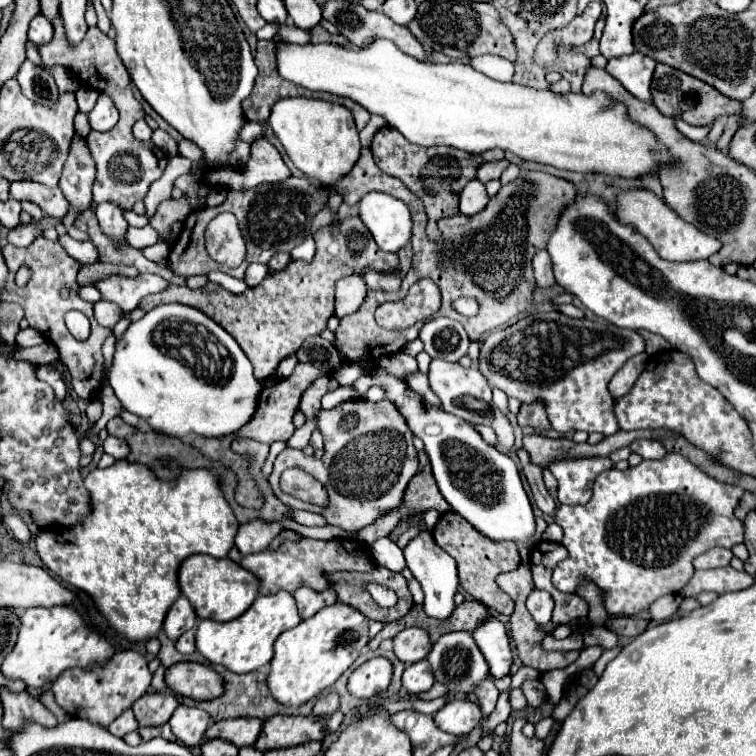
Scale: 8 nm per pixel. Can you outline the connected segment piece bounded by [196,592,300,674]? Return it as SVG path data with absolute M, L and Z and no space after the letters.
M278 592L272 596L258 596L256 602L236 620L232 622L214 622L214 620L198 620L196 626L196 650L210 660L212 664L222 664L232 672L252 672L270 662L276 638L300 624L300 616L296 610L296 600L290 592Z

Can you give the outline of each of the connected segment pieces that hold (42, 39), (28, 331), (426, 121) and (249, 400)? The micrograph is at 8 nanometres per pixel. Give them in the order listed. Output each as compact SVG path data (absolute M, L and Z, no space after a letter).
M38 14L32 22L30 22L30 30L28 30L28 40L34 44L34 46L42 46L42 44L48 44L54 36L54 28L52 24L48 24L48 20Z
M30 326L20 330L16 335L16 343L20 344L20 346L36 346L36 344L42 344L42 342L44 342L44 334L36 332Z
M274 36L276 64L284 80L294 82L312 92L328 92L342 98L350 98L366 108L370 114L382 116L388 126L402 132L402 136L418 146L454 146L470 154L482 154L492 148L510 150L522 160L534 160L552 164L556 168L574 172L602 172L610 176L638 178L648 172L658 172L658 164L668 160L668 154L650 130L634 124L626 116L624 104L614 102L604 92L592 96L584 94L556 94L552 90L534 90L514 82L498 82L482 72L476 72L470 64L448 62L420 62L402 50L394 42L376 38L364 48L344 48L336 44L292 44Z
M160 304L144 318L130 324L116 344L108 378L122 408L146 418L156 432L176 438L222 438L238 432L244 424L248 424L248 420L252 420L252 412L256 412L256 400L262 390L262 384L252 374L250 360L236 340L200 310L184 304Z

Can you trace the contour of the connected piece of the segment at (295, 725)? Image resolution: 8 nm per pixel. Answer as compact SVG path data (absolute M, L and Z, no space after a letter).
M334 712L330 716L272 716L264 720L254 748L268 752L272 748L288 748L312 740L324 740L326 734L340 728L342 718L342 712Z

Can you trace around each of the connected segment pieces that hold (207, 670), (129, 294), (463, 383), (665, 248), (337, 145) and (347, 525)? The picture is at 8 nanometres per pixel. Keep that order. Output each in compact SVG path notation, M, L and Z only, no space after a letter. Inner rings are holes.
M176 662L166 670L166 686L176 696L188 696L194 700L214 700L222 694L220 676L206 664Z
M142 273L133 278L112 274L96 280L94 286L102 294L102 300L116 302L124 312L132 312L144 296L162 292L168 286L168 281L151 273Z
M432 360L430 362L430 370L428 370L428 380L430 380L430 388L432 392L442 400L442 408L472 422L472 424L486 424L492 426L494 432L498 434L500 452L508 452L514 444L514 434L512 434L512 426L510 422L496 410L490 406L492 402L492 388L488 386L486 378L478 372L478 368L462 368L458 362L446 362L446 360Z
M636 188L636 190L620 190L616 198L616 220L622 224L632 224L660 254L660 258L670 260L670 262L690 262L690 260L706 260L708 256L716 254L720 250L720 242L680 216L672 212L660 196L646 188Z
M314 98L280 100L272 106L272 114L266 122L246 122L240 130L240 140L254 142L256 138L264 136L266 128L270 128L274 136L282 142L294 166L302 170L308 178L318 180L324 186L332 186L336 180L340 180L360 156L360 140L354 116L348 108L337 103Z
M364 398L348 400L332 410L318 410L316 428L324 438L324 456L316 462L314 456L304 456L300 450L284 450L274 462L270 486L274 496L293 509L320 512L328 524L356 534L372 524L380 514L400 506L406 484L418 470L418 452L412 446L412 432L402 414L388 402L368 402ZM288 468L304 468L328 490L330 504L326 510L311 506L293 496L284 494L278 478ZM380 482L378 486L374 486Z

